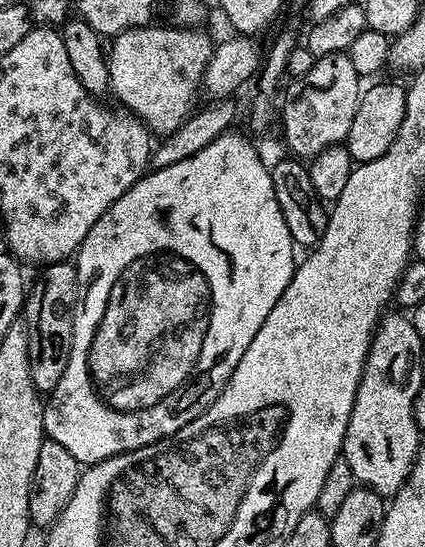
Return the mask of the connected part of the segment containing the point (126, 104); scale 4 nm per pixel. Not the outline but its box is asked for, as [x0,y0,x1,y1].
[106,23,213,138]

